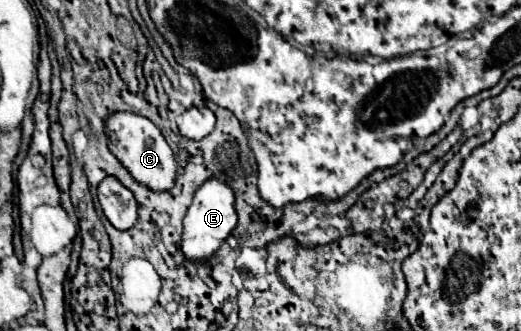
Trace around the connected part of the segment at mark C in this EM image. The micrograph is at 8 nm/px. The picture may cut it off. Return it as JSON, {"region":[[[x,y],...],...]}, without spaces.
{"region":[[[113,113],[107,119],[109,149],[131,173],[131,177],[151,191],[169,191],[177,179],[177,161],[161,131],[145,117],[135,113]]]}

